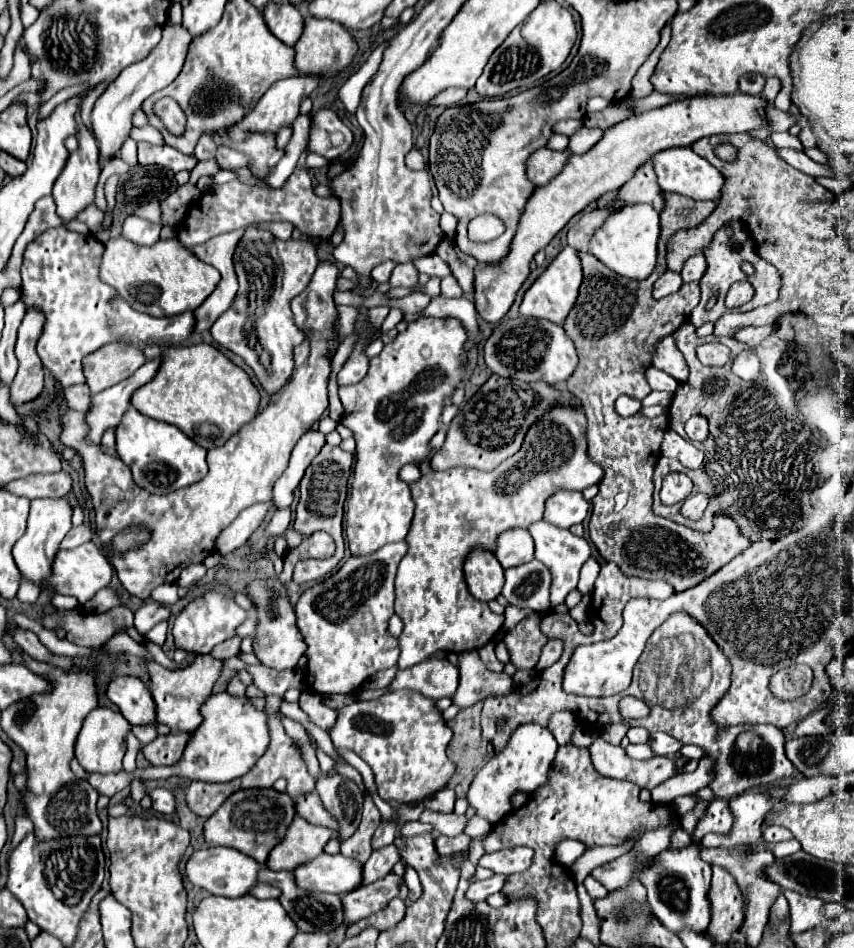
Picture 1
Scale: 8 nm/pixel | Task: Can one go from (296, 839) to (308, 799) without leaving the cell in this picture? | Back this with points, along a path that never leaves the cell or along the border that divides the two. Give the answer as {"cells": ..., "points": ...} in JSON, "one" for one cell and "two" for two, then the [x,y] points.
{"cells":"two","points":[[298,815],[301,818],[307,820],[307,822],[310,822],[311,824],[316,824],[319,826],[330,828],[335,834]]}

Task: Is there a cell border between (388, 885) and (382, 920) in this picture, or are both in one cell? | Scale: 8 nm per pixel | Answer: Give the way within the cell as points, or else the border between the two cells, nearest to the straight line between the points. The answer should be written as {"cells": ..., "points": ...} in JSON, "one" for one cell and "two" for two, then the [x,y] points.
{"cells":"two","points":[[345,926],[380,912],[384,907],[387,907],[391,900],[398,897]]}

